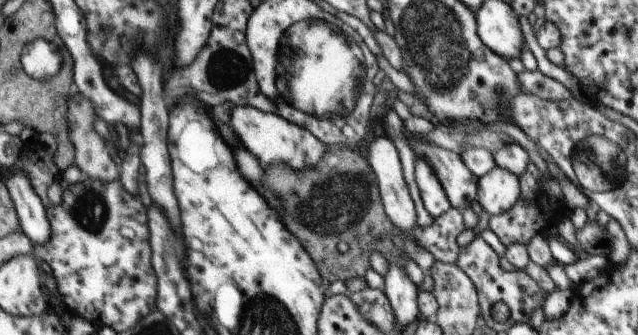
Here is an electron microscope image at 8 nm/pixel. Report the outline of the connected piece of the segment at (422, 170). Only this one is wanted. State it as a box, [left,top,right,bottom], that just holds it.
[414,157,452,219]

